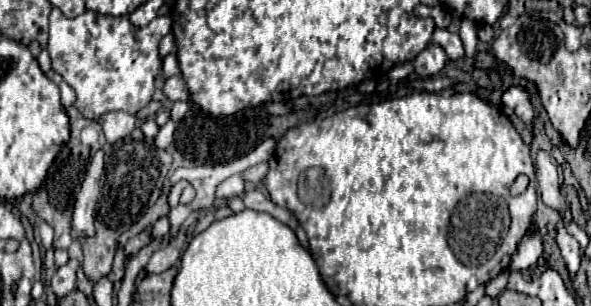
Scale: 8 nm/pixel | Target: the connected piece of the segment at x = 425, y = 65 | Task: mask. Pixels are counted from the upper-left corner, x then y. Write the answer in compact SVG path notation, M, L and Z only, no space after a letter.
M428 44L428 48L422 50L422 52L416 56L416 60L414 60L416 70L414 70L414 72L416 72L420 78L436 76L436 74L444 68L446 60L448 60L448 58L446 58L446 54L444 54L444 50L442 50L440 46Z

